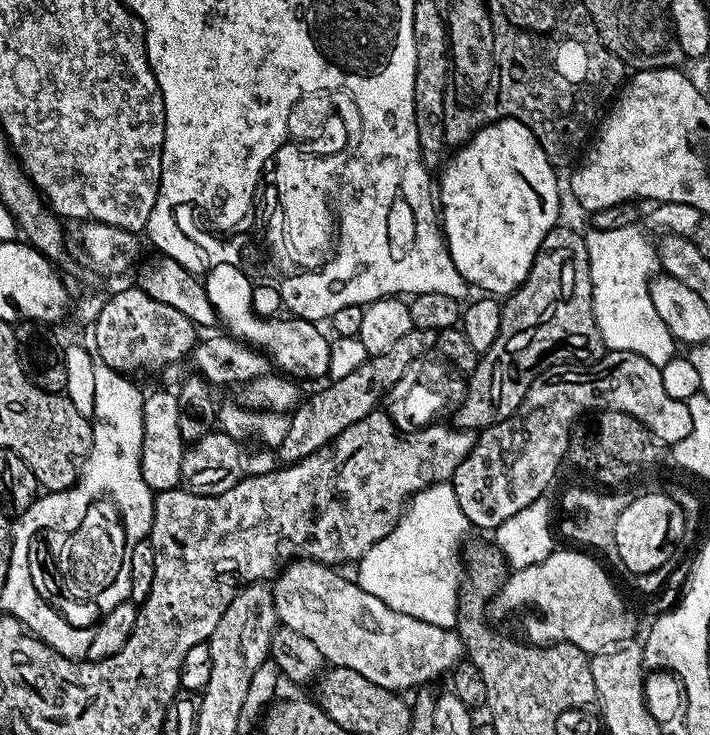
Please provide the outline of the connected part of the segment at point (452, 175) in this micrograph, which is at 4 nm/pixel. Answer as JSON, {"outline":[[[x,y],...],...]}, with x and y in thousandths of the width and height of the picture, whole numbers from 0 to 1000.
{"outline":[[[703,163],[676,174],[662,186],[659,195],[649,196],[641,203],[618,230],[617,238],[620,238],[620,245],[617,239],[617,288],[623,295],[625,331],[631,335],[631,344],[639,362],[645,362],[645,373],[651,373],[651,378],[659,382],[666,393],[677,392],[675,395],[677,399],[692,400],[700,405],[720,403],[730,389],[735,389],[741,373],[746,373],[746,362],[752,356],[755,341],[763,335],[763,324],[769,324],[772,314],[785,309],[787,299],[783,298],[789,294],[789,250],[783,246],[785,230],[779,229],[772,219],[758,188],[752,188],[752,182],[742,171],[728,163]]]}

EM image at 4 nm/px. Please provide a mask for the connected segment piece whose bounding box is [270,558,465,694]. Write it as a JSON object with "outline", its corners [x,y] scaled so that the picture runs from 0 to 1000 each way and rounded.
{"outline":[[[427,759],[413,763],[413,767],[401,766],[380,795],[390,845],[399,853],[420,857],[420,863],[437,868],[437,873],[442,873],[442,879],[454,884],[463,905],[504,912],[504,917],[510,917],[510,922],[521,922],[527,933],[569,944],[573,943],[573,936],[586,939],[593,933],[603,933],[607,925],[624,914],[625,918],[635,916],[655,891],[646,860],[623,852],[606,852],[606,846],[594,846],[589,841],[577,841],[577,835],[561,835],[561,830],[549,830],[549,824],[544,824],[538,814],[515,808],[515,803],[510,803],[500,788],[489,789],[487,785],[477,784],[472,771]]]}

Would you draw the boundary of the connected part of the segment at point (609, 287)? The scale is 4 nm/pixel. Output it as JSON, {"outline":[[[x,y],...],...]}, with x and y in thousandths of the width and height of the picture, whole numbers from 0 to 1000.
{"outline":[[[842,310],[823,321],[831,356],[837,427],[852,475],[904,482],[904,487],[917,495],[931,497],[946,490],[949,464],[944,449],[938,449],[938,438],[927,433],[913,393],[915,373],[927,365],[925,333],[913,328],[910,317],[896,314],[855,316]]]}

